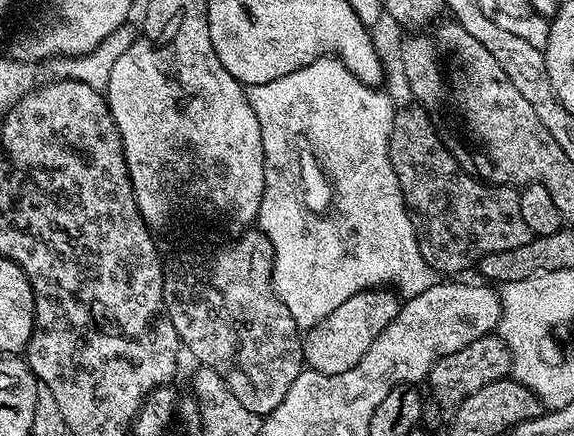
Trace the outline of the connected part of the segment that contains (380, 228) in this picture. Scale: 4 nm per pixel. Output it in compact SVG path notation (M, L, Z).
M335 56L320 58L314 64L302 68L298 72L290 72L290 76L282 76L278 80L270 80L270 84L258 84L247 87L246 93L250 100L250 108L254 108L254 116L258 116L258 128L262 130L262 152L264 153L264 191L262 192L262 204L256 213L255 225L260 233L268 238L272 245L272 287L286 304L286 312L294 316L294 324L301 328L307 328L318 324L338 304L350 300L363 290L373 288L391 288L401 299L407 300L426 292L437 281L437 271L426 264L426 260L420 251L418 231L410 220L407 208L404 207L402 188L398 184L398 176L394 176L394 168L390 164L388 155L388 141L390 140L390 128L396 115L397 107L392 106L392 98L383 94L383 89L368 86L360 80L350 68Z

